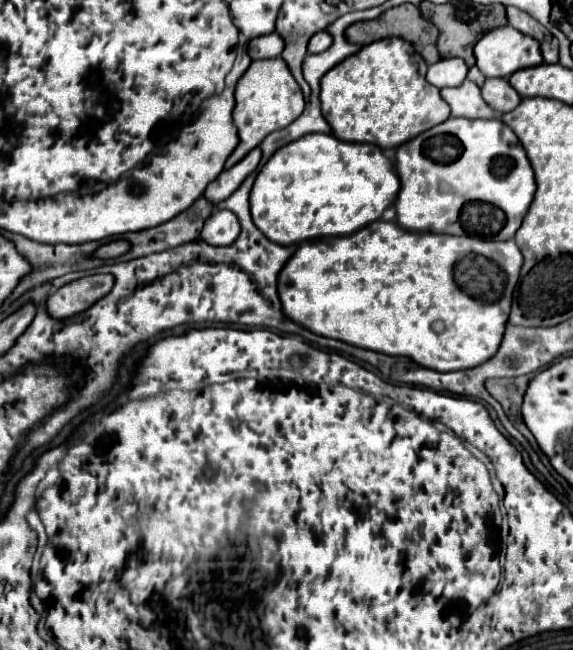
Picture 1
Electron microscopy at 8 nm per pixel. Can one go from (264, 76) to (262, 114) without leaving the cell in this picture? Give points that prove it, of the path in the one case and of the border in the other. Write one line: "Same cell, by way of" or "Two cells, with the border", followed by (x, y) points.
Same cell, by way of (267, 95)

